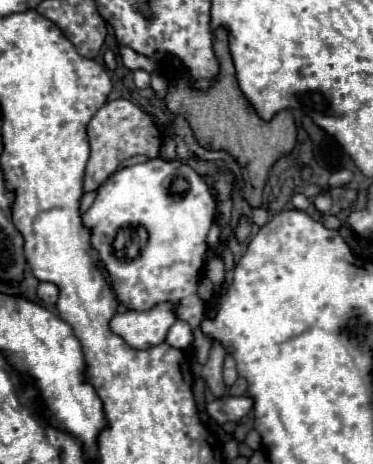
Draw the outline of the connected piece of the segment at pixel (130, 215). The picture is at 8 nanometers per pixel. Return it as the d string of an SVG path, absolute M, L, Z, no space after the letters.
M153 158L143 164L121 168L109 176L99 188L93 206L83 214L83 224L93 228L93 248L97 248L101 262L109 272L111 286L121 304L131 310L149 310L161 302L175 302L179 306L179 320L197 328L205 314L205 302L197 296L197 286L201 280L203 254L207 250L205 238L213 224L213 216L213 196L209 186L197 172L193 172L193 168L179 160L165 162Z

